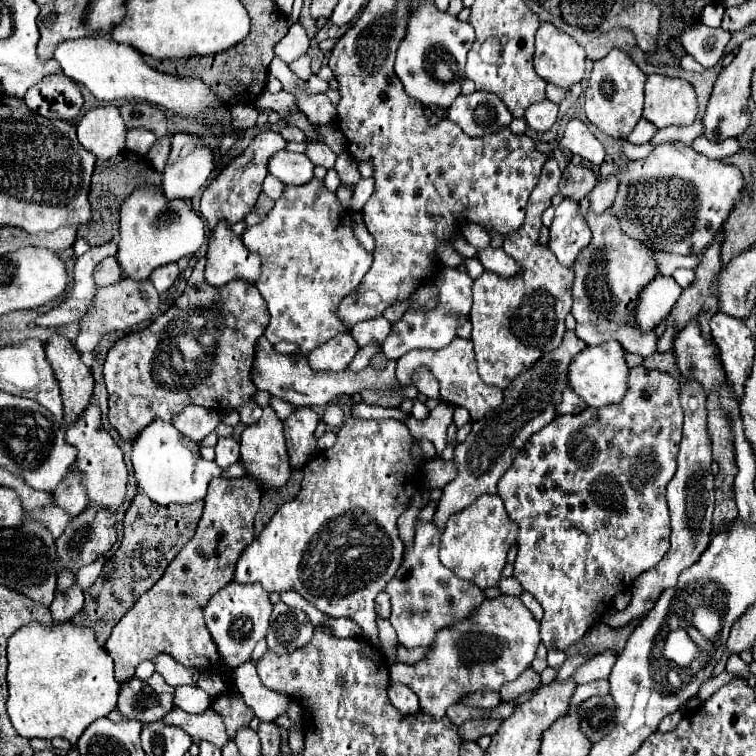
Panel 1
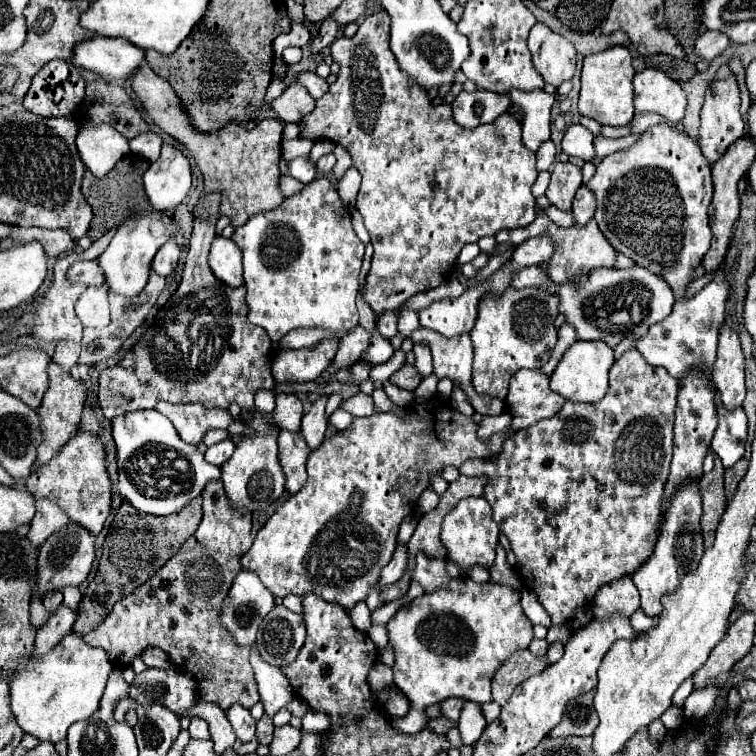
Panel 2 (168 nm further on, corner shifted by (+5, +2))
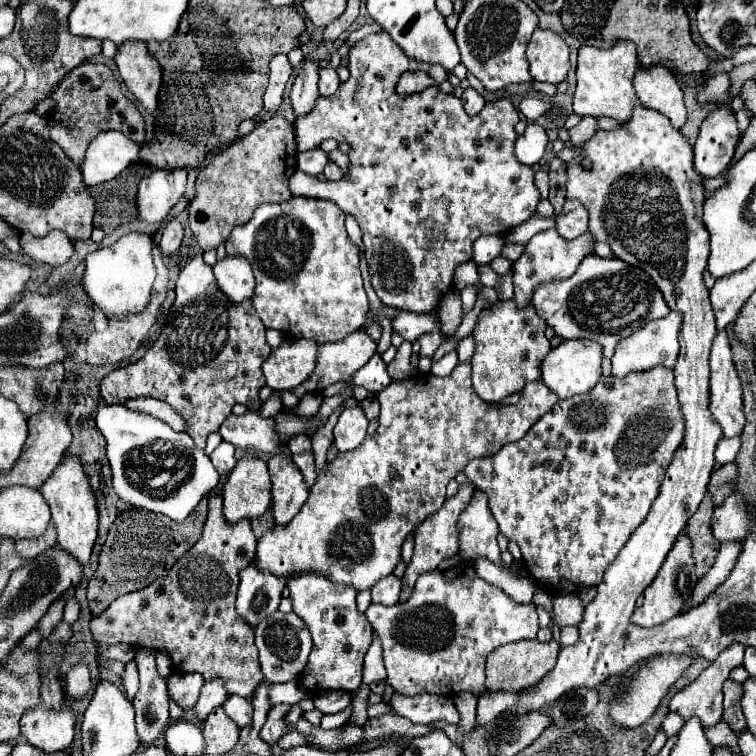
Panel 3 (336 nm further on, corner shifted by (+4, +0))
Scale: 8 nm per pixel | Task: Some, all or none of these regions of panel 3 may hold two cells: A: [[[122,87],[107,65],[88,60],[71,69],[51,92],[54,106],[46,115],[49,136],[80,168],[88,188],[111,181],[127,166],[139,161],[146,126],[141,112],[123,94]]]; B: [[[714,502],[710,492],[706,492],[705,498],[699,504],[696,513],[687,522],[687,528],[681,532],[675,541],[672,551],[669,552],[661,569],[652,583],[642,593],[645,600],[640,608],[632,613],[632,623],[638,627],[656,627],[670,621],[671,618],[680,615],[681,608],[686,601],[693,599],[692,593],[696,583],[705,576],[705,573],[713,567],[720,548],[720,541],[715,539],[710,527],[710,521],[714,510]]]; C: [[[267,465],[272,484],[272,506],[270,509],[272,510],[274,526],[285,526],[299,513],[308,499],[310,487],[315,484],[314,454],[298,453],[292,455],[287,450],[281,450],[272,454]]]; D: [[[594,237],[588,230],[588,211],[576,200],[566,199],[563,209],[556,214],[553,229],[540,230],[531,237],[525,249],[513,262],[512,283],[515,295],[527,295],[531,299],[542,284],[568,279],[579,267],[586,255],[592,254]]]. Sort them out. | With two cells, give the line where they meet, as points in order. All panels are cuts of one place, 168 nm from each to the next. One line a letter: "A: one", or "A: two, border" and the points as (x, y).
A: two, border (139, 144), (119, 130), (103, 130), (87, 145), (80, 167)
B: two, border (685, 532), (690, 540), (694, 573), (698, 579)
C: two, border (293, 455), (291, 460), (300, 472), (304, 483), (309, 488)
D: two, border (554, 227), (567, 240), (584, 233), (587, 229)

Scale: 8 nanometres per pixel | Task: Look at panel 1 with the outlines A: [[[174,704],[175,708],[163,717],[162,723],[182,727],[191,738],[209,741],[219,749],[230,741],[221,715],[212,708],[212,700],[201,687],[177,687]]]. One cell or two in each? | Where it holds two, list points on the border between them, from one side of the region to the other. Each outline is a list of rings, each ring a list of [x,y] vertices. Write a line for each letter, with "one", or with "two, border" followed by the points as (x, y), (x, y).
A: two, border (175, 707), (180, 707), (186, 712), (192, 713), (211, 708)

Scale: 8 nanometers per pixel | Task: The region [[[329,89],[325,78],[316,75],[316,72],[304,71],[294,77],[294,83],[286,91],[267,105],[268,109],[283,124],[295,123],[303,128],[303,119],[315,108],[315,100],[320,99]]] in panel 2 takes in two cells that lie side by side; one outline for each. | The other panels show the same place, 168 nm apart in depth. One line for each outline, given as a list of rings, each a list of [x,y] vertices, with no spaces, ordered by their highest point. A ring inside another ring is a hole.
[[[304,71],[298,73],[294,77],[294,83],[306,88],[307,94],[310,94],[314,100],[320,99],[329,89],[329,84],[325,81],[325,78],[316,75],[316,72]]]
[[[293,83],[285,89],[278,97],[267,105],[268,109],[274,109],[271,112],[276,118],[281,120],[283,124],[295,123],[300,129],[303,128],[303,119],[307,117],[315,108],[315,100],[307,89]]]

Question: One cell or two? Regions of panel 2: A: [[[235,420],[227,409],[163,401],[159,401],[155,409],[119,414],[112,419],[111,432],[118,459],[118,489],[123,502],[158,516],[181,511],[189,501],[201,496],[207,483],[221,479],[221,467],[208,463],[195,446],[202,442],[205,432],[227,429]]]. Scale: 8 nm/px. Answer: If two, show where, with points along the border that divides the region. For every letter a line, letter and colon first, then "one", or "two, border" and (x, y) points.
A: two, border (155, 410), (161, 412), (169, 420), (177, 434), (185, 442), (195, 445)

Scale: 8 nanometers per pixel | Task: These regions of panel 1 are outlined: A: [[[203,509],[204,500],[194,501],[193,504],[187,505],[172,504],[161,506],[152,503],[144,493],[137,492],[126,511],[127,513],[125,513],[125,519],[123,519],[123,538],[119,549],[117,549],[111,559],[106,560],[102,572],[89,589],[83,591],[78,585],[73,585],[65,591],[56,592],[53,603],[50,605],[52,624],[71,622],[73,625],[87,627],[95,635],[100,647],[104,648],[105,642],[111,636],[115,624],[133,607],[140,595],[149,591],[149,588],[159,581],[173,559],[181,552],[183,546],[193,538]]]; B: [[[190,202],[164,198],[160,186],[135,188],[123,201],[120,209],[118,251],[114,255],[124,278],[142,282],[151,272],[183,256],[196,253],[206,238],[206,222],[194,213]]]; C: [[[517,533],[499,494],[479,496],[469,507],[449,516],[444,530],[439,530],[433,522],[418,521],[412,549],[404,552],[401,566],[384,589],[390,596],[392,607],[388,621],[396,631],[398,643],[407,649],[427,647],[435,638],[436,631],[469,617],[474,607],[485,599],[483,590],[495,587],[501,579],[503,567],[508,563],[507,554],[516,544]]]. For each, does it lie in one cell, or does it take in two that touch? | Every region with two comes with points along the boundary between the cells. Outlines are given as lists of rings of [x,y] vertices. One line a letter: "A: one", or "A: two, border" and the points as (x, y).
A: two, border (84, 591), (82, 606), (78, 613), (69, 621)
B: one
C: two, border (442, 530), (438, 548), (439, 561), (460, 578), (470, 580), (482, 590)

